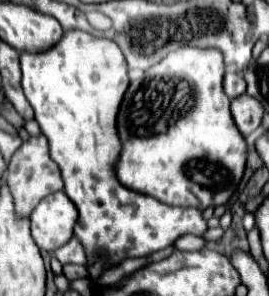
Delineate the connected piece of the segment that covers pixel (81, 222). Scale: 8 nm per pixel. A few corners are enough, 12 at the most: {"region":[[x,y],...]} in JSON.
{"region":[[67,30],[21,86],[75,236],[107,266],[203,234],[203,210],[125,188],[115,40]]}

